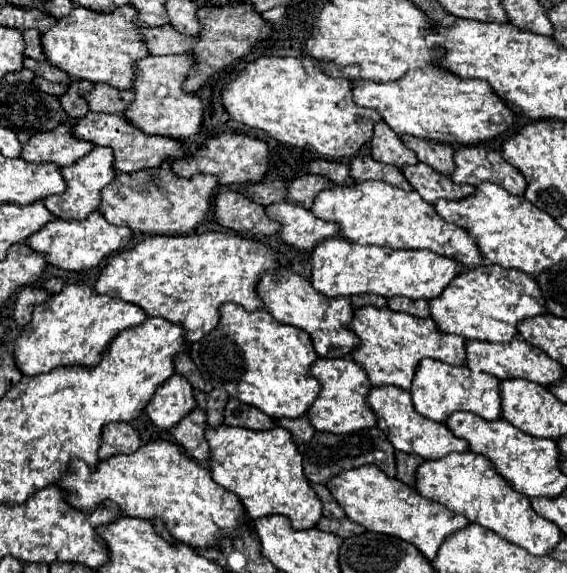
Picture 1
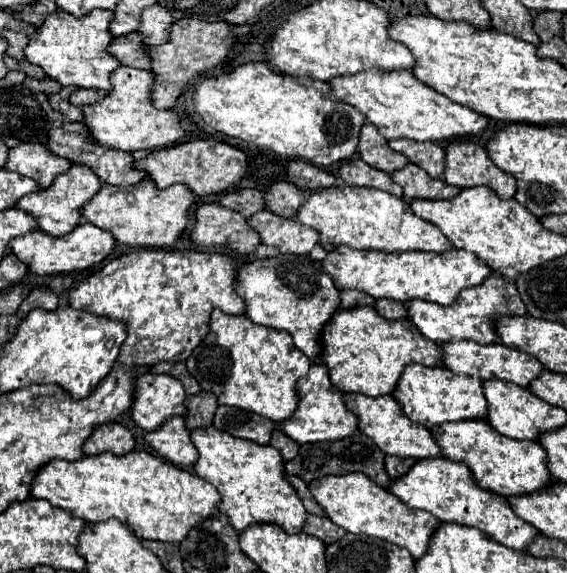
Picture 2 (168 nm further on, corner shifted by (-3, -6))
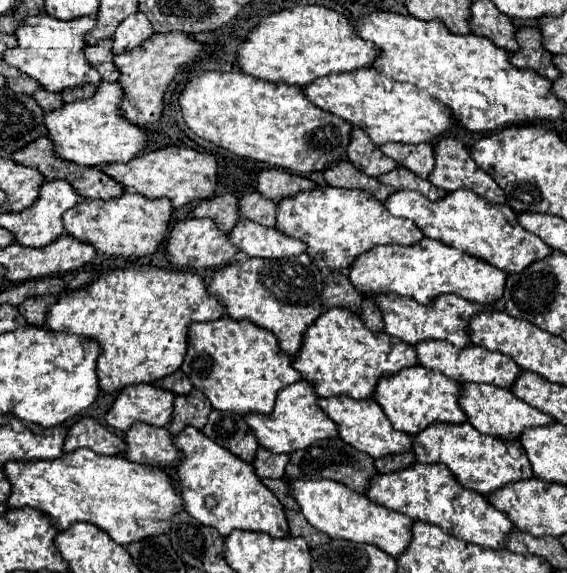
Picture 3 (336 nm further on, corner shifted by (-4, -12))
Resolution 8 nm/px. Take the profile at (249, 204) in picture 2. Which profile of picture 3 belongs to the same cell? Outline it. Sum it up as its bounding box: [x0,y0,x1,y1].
[193,194,241,232]

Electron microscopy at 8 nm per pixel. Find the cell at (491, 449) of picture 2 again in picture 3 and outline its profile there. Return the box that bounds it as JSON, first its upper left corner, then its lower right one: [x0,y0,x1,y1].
[413,422,533,496]

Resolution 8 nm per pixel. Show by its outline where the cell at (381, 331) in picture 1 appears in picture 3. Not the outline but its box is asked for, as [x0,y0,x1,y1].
[295,308,419,398]

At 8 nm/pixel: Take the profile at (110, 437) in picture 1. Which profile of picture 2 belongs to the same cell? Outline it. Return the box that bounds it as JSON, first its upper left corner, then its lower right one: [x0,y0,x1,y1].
[84,422,134,454]

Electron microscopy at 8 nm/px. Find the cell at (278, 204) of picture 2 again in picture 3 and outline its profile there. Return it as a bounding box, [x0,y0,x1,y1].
[241,192,277,226]

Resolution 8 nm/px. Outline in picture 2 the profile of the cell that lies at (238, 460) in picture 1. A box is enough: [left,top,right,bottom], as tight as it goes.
[190,426,306,534]

